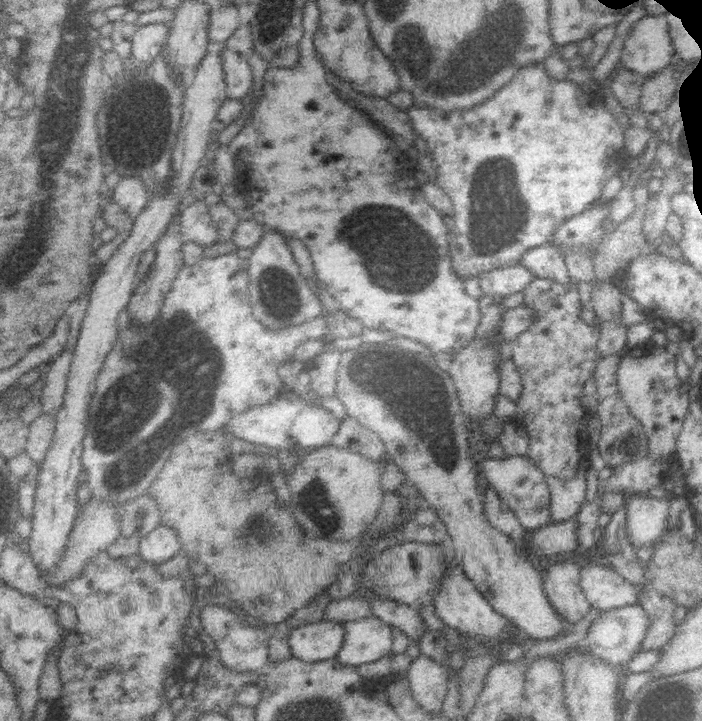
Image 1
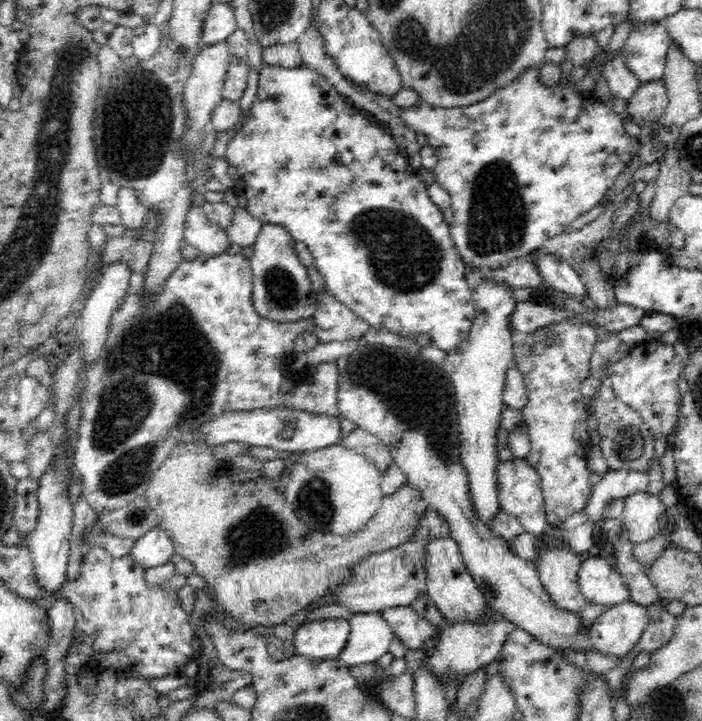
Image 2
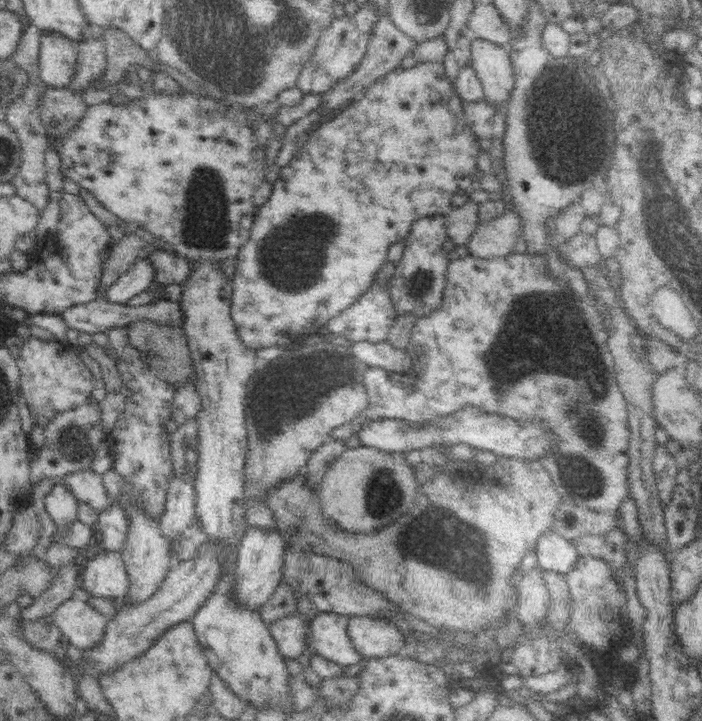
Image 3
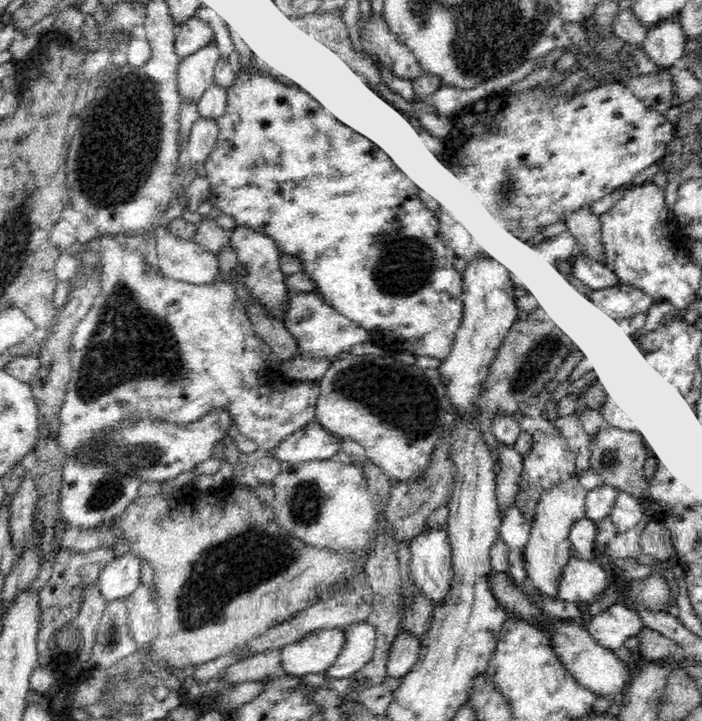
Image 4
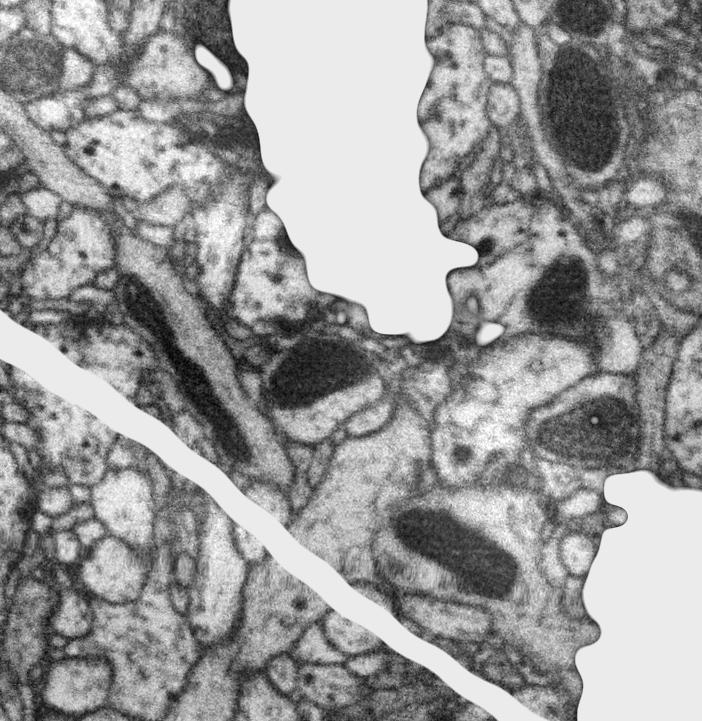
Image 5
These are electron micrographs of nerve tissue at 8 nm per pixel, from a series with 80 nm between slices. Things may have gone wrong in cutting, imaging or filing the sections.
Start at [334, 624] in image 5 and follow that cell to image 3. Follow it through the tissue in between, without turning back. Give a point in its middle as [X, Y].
[373, 637]

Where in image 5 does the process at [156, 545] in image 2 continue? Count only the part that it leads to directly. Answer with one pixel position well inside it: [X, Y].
[577, 552]

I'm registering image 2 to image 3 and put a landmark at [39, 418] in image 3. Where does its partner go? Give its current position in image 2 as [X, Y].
[662, 418]

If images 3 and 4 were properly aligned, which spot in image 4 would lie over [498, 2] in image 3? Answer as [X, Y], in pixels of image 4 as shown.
[191, 14]

